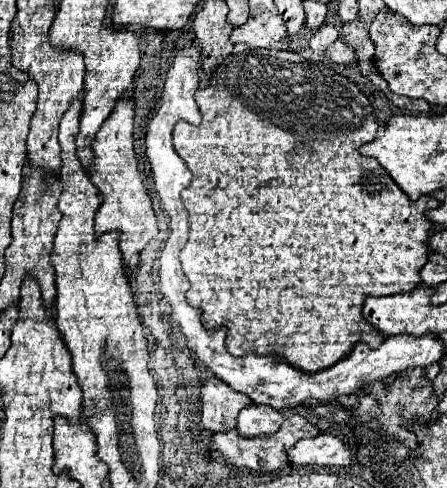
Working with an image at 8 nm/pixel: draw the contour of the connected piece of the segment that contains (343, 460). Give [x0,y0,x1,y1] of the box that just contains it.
[289,433,353,467]

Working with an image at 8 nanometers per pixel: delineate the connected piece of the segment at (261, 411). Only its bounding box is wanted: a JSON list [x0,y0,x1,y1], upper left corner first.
[237,405,283,437]

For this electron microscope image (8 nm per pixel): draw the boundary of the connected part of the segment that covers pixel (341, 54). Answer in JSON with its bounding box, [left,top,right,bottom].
[327,41,355,65]

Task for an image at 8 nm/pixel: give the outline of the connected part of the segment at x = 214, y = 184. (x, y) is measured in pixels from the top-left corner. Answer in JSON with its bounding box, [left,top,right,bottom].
[173,49,431,373]

